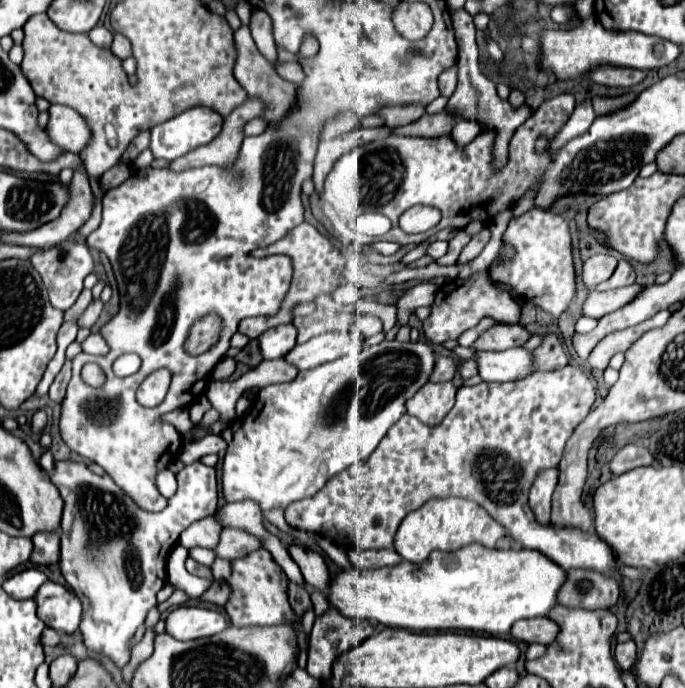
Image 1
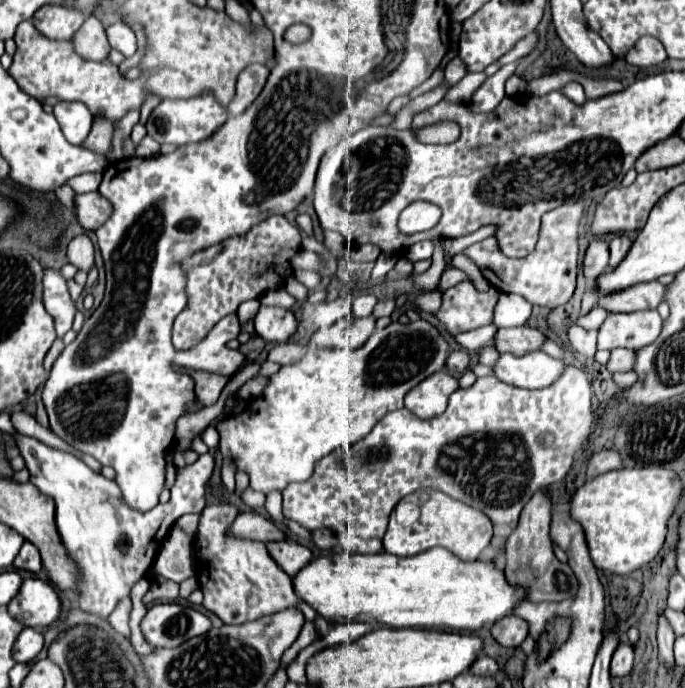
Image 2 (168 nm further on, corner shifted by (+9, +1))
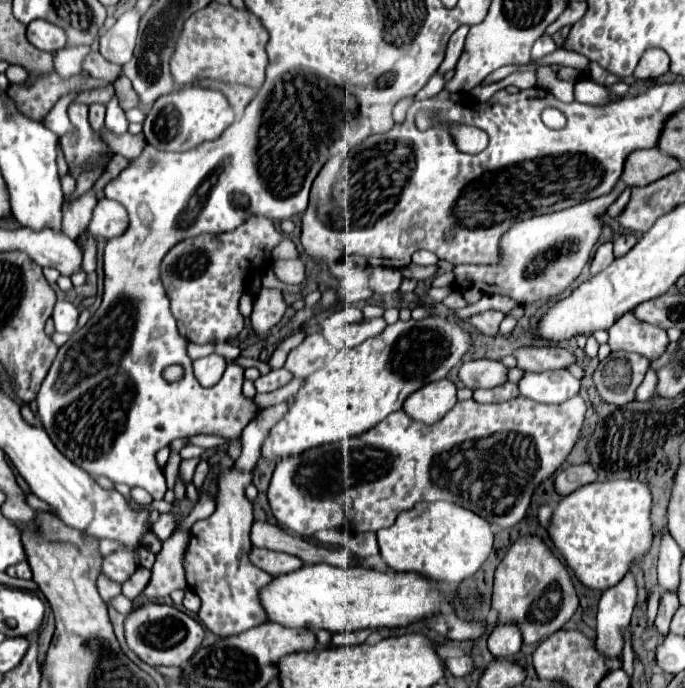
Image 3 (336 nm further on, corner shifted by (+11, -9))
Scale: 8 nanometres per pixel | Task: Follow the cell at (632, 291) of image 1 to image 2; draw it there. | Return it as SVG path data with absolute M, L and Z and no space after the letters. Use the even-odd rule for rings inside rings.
M648 282L642 286L630 286L630 290L618 290L618 294L602 294L600 306L608 314L636 312L646 308L656 308L662 302L664 286L660 282Z

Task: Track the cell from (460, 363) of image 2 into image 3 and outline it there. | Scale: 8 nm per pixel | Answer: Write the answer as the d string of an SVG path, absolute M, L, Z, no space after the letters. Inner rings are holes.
M472 360L464 362L460 366L460 380L466 388L476 390L476 388L496 388L508 382L508 370L502 362L498 360Z

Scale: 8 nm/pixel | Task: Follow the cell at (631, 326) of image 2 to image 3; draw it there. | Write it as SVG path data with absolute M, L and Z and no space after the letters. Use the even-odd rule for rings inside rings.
M632 312L618 318L614 326L608 330L608 334L608 344L612 350L636 352L646 356L648 360L660 358L664 354L664 348L668 346L666 330L638 320Z

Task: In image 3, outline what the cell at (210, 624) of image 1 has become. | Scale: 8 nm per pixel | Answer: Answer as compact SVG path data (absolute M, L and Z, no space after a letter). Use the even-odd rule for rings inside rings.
M142 604L134 608L124 620L124 636L128 648L150 666L180 666L184 664L200 646L204 638L202 626L188 614L180 612L168 604Z

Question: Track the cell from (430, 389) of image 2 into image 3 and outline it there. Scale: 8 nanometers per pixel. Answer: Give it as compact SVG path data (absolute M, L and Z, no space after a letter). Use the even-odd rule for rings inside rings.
M436 380L436 384L426 384L416 392L416 396L408 396L404 402L404 412L414 420L424 424L434 424L456 404L456 386L450 380Z

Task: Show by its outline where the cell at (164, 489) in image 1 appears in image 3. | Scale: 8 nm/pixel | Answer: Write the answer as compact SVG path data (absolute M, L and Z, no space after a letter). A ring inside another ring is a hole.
M166 512L166 514L162 514L160 520L156 522L154 532L156 532L160 538L168 538L168 536L174 532L174 528L176 528L176 524L174 524L174 516L172 516L170 512Z

